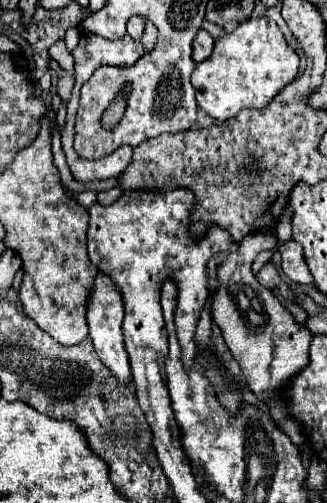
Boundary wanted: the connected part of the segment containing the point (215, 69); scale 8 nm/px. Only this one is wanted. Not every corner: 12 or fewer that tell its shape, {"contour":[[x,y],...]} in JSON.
{"contour":[[277,23],[215,41],[191,85],[217,121],[263,109],[299,71]]}

